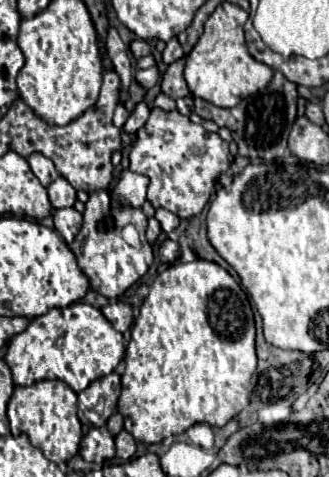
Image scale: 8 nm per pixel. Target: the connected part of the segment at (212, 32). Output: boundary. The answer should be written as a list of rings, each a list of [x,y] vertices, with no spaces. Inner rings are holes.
[[[223,1],[205,21],[203,35],[193,51],[185,57],[185,81],[195,97],[201,97],[217,107],[235,107],[241,99],[265,89],[273,79],[273,69],[255,61],[245,45],[243,25],[249,13],[239,5]]]

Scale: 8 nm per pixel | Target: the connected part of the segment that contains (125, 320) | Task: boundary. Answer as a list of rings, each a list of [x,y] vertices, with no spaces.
[[[113,303],[101,309],[101,313],[107,317],[107,321],[119,331],[119,333],[127,333],[131,323],[133,323],[133,309],[129,303]]]

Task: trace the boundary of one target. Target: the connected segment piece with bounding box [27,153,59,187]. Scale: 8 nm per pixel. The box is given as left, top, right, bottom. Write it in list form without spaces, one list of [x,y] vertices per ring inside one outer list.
[[[33,153],[33,155],[27,157],[27,161],[29,161],[33,173],[37,175],[37,179],[41,181],[43,187],[49,187],[49,185],[59,177],[59,173],[57,173],[53,161],[47,159],[45,155],[41,155],[41,153]]]

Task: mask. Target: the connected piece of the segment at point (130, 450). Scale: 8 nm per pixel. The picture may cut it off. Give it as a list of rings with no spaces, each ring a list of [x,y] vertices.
[[[121,431],[115,437],[115,447],[117,447],[117,457],[123,461],[129,461],[135,455],[135,439],[127,431]]]

